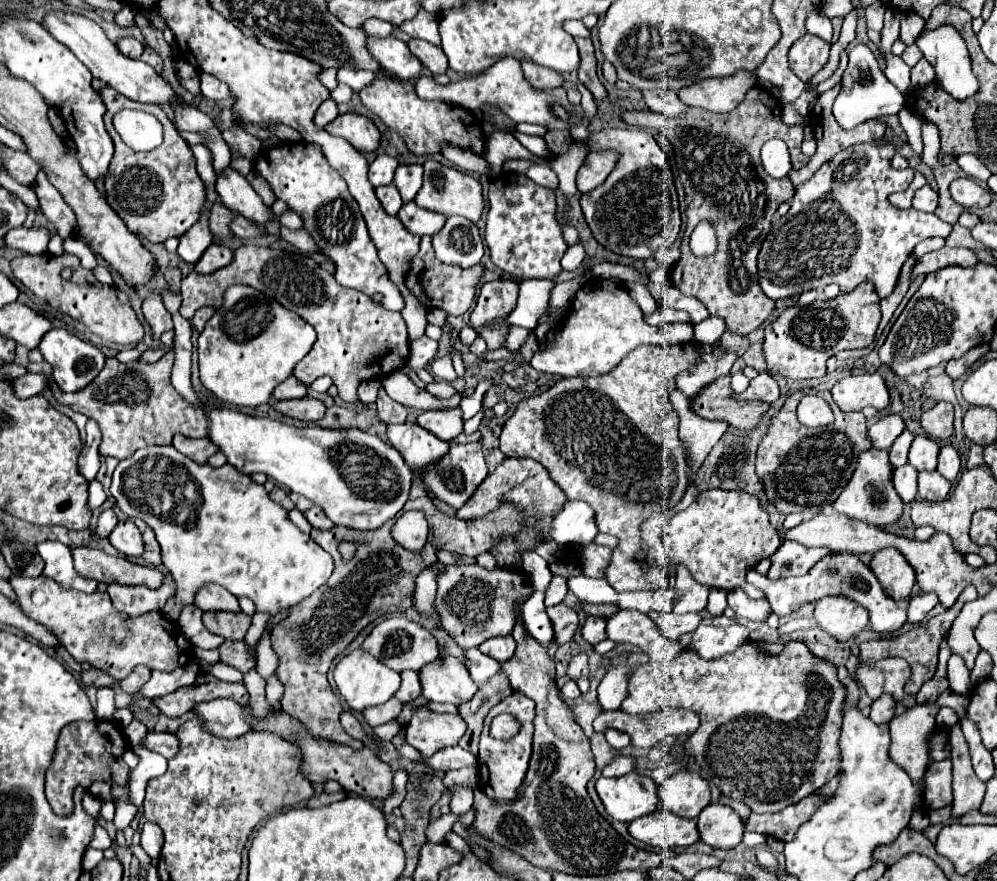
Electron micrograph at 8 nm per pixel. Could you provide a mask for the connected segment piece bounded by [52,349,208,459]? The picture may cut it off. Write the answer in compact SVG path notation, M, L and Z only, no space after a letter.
M170 349L156 363L118 363L116 357L106 359L102 373L78 393L62 393L52 383L54 397L72 407L74 411L94 417L102 429L100 455L112 455L116 459L130 457L136 449L146 445L172 445L172 437L182 433L186 437L206 437L208 417L202 407L194 407L184 401L182 395L170 383L170 371L174 365L174 349Z

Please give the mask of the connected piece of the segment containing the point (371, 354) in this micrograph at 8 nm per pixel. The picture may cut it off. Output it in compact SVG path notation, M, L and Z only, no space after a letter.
M242 245L234 251L230 267L222 267L222 271L214 271L210 275L198 275L196 271L188 273L182 279L180 289L184 297L180 315L192 319L192 315L204 305L218 309L222 305L224 291L238 283L274 297L280 305L298 313L314 327L318 339L306 359L294 367L294 377L298 381L310 381L310 377L330 375L344 403L358 403L358 383L372 377L380 379L390 371L400 369L408 359L410 347L406 323L400 313L374 305L370 297L360 291L338 285L334 275L322 269L312 257L272 247Z

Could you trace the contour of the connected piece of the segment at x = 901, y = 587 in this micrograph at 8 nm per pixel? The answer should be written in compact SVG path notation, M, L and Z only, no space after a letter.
M882 549L874 553L870 569L882 583L882 589L896 601L904 601L912 595L916 573L898 549Z

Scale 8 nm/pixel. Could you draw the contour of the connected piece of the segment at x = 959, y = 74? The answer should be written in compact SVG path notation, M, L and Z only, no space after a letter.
M944 25L944 27L938 27L934 31L924 31L918 37L916 45L920 47L920 51L924 53L928 63L934 67L936 81L948 95L962 101L962 99L968 99L970 95L974 95L978 91L978 79L970 69L970 57L968 57L966 41L960 37L960 33L954 27Z

